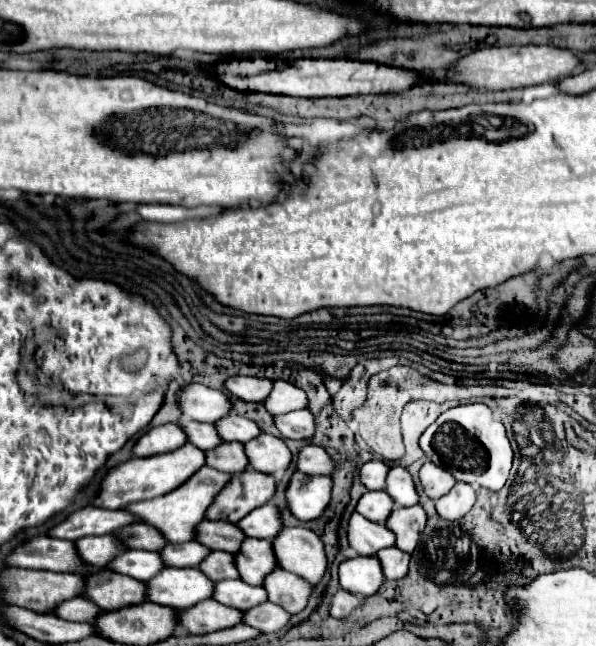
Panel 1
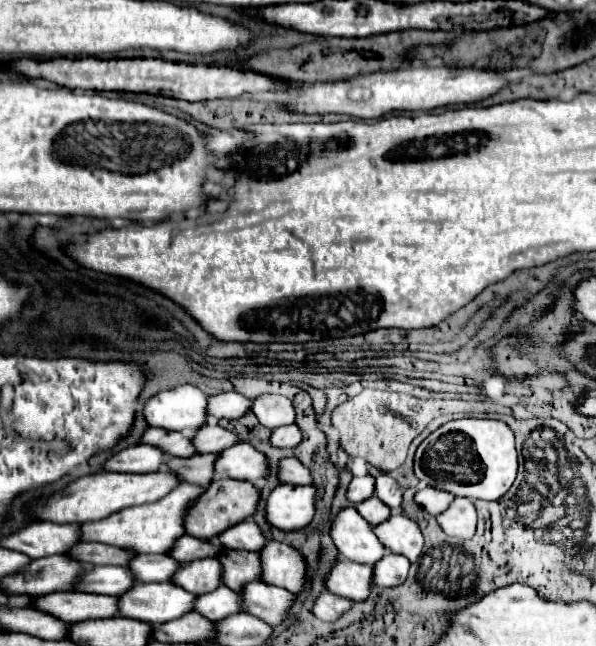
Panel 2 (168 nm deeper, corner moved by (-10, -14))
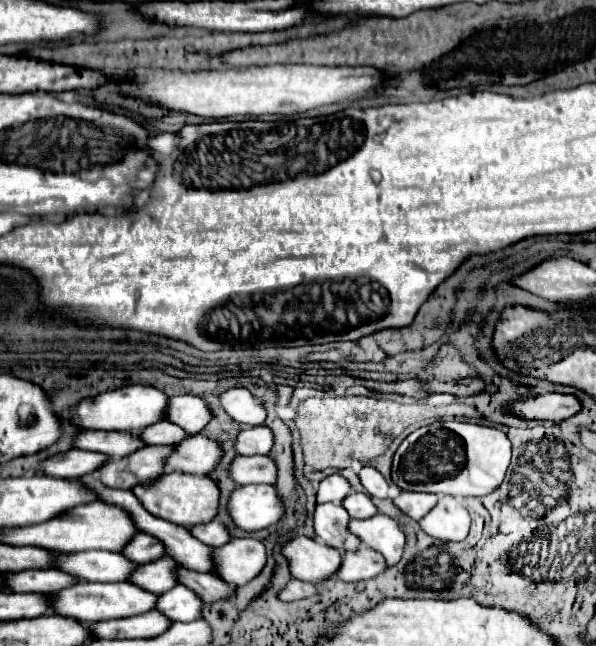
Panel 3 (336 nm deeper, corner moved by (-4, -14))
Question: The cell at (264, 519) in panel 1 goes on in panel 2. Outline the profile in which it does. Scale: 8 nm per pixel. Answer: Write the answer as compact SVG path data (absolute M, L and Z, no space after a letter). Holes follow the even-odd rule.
M243 521L243 523L229 527L229 531L225 531L225 535L219 537L219 541L225 543L225 547L229 547L229 549L261 551L267 543L267 537L263 535L261 527L255 521Z

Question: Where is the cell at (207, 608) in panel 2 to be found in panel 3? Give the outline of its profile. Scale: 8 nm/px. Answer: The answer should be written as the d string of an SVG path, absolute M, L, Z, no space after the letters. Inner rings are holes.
M173 587L157 597L155 609L163 613L171 623L199 619L199 607L203 601L193 591L183 591L183 587Z

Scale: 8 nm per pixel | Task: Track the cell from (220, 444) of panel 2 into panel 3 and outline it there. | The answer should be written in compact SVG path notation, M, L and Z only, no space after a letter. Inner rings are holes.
M157 421L157 423L137 431L137 437L149 445L175 445L181 439L185 439L187 433L181 427L175 427L173 423Z

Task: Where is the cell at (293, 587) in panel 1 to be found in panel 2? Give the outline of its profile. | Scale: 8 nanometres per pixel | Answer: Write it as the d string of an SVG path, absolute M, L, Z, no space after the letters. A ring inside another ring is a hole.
M257 581L257 583L249 583L249 587L245 587L245 595L241 595L245 599L247 605L247 613L253 613L261 619L265 619L269 625L281 625L287 617L289 611L295 605L295 595L269 585L265 581Z

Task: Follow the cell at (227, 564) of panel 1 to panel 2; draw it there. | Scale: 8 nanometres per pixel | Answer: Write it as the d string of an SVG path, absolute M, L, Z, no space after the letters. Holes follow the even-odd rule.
M199 559L189 563L173 583L181 583L181 587L195 595L205 595L223 585L223 567L219 559Z

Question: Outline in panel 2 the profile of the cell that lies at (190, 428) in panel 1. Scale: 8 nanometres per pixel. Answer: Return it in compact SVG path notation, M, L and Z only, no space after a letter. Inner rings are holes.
M161 427L147 429L147 433L145 433L141 443L149 443L149 445L155 445L155 447L161 447L165 451L165 455L169 455L169 457L187 459L187 457L197 455L193 437L187 437L187 435L179 433L179 431L167 431L167 429L161 429Z

